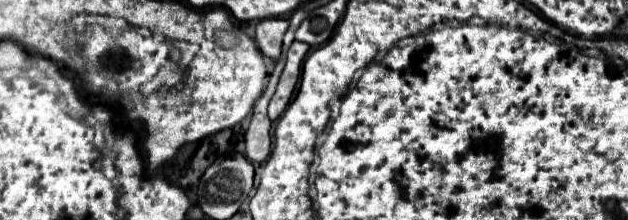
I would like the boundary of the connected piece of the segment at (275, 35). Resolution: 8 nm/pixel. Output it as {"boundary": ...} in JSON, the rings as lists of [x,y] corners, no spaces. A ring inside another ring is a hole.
{"boundary":[[[266,18],[260,20],[256,26],[256,42],[262,50],[264,56],[270,58],[278,58],[280,50],[282,50],[282,36],[288,28],[288,20],[286,18]]]}

